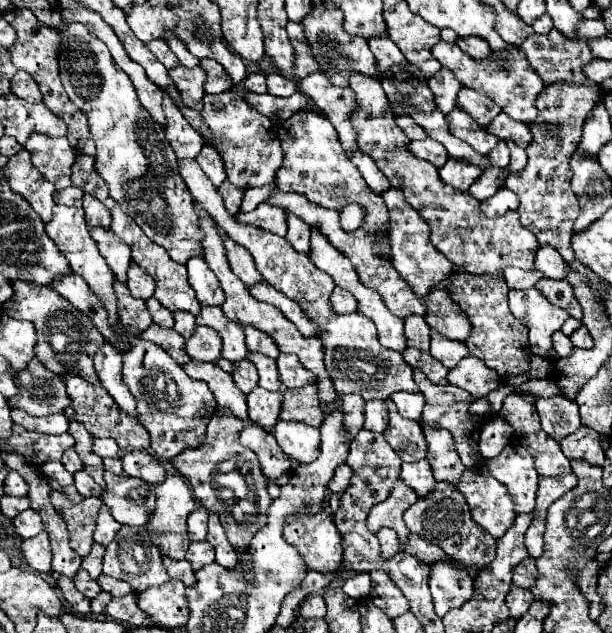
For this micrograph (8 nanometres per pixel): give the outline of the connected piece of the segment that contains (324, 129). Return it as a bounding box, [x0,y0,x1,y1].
[276,111,388,233]

